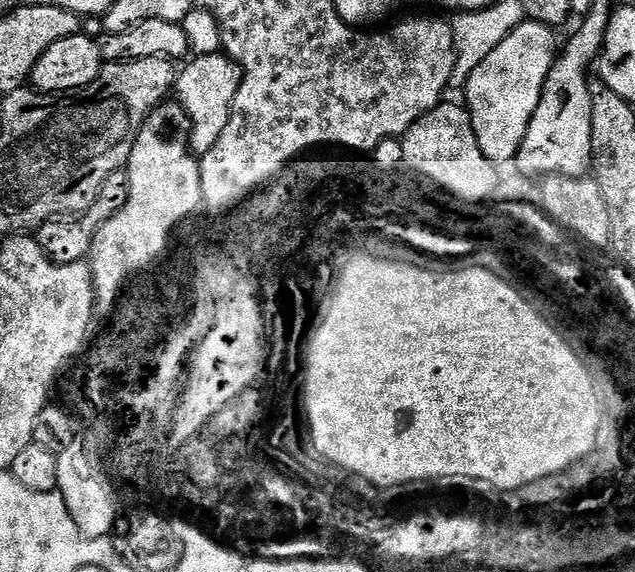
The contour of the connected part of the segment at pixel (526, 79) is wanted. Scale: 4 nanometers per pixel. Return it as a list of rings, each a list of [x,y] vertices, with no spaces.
[[[525,20],[468,79],[464,90],[465,108],[472,119],[472,127],[476,131],[476,143],[480,143],[480,151],[495,166],[502,167],[505,161],[513,162],[524,143],[524,135],[528,131],[528,123],[540,103],[540,95],[544,83],[548,79],[548,71],[554,65],[556,45],[554,49],[555,30],[549,25],[541,25],[538,21]]]

